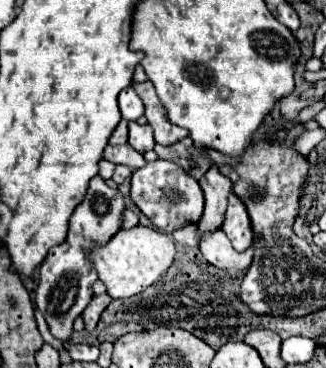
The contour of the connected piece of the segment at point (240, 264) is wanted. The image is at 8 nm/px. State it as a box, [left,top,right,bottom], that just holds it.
[199,229,257,277]

